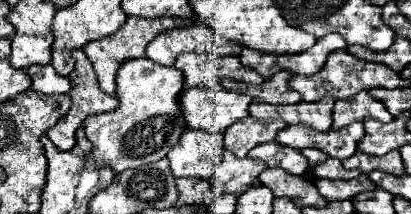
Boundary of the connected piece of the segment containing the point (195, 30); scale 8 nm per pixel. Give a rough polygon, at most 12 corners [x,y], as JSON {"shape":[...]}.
{"shape":[[206,24],[174,28],[146,46],[156,64],[172,66],[182,52],[212,52]]}

